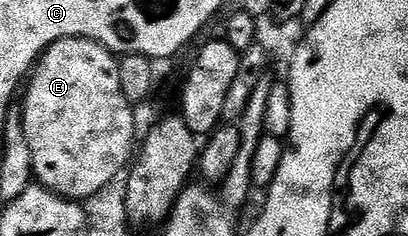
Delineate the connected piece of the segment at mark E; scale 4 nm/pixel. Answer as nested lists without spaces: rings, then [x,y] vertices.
[[[60,39],[56,43],[45,47],[44,54],[40,56],[34,70],[31,72],[30,80],[32,84],[23,92],[24,111],[22,110],[22,122],[26,133],[26,145],[30,145],[30,157],[32,158],[32,173],[35,182],[44,187],[47,191],[53,191],[56,195],[63,195],[65,199],[85,201],[92,194],[98,193],[100,189],[116,174],[123,172],[129,166],[134,155],[134,145],[136,139],[136,115],[133,104],[128,102],[128,98],[122,93],[122,81],[120,80],[120,64],[117,56],[109,51],[107,47],[96,43],[93,39]]]

